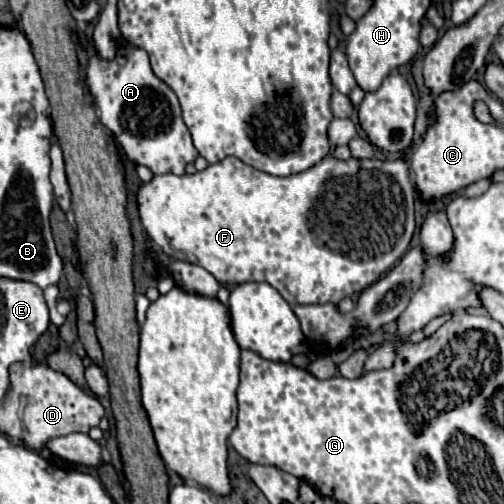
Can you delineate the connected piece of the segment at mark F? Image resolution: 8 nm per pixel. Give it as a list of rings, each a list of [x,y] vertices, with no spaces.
[[[227,156],[225,160],[207,166],[201,172],[195,174],[161,174],[161,176],[153,176],[149,182],[141,184],[139,192],[137,192],[137,208],[140,216],[141,224],[145,234],[151,238],[153,244],[157,244],[161,248],[161,252],[165,252],[169,258],[173,260],[185,260],[185,262],[193,262],[203,266],[207,272],[211,272],[221,284],[243,284],[243,282],[269,282],[291,306],[293,304],[337,304],[339,300],[343,300],[345,296],[355,298],[357,294],[361,294],[367,286],[371,286],[381,274],[385,274],[391,266],[395,266],[399,262],[399,258],[405,254],[405,250],[409,248],[409,242],[413,238],[415,232],[415,216],[413,216],[413,184],[409,180],[409,168],[403,160],[335,160],[333,156],[325,156],[319,164],[311,166],[305,172],[299,174],[291,174],[285,178],[279,176],[271,176],[267,172],[261,172],[245,162],[241,162],[235,156]]]

